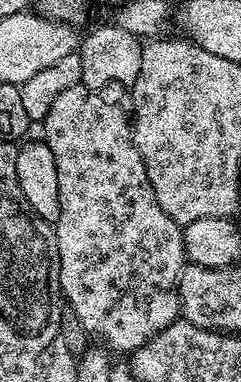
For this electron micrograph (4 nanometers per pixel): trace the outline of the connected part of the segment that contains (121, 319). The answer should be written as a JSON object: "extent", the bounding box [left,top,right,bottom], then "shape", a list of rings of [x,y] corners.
{"extent":[41,85,185,356],"shape":[[[77,85],[68,88],[66,92],[61,92],[57,100],[53,100],[52,107],[43,117],[41,123],[42,141],[47,143],[49,152],[53,152],[53,160],[57,160],[57,184],[59,185],[59,195],[61,196],[61,212],[59,218],[53,223],[55,228],[55,239],[57,240],[57,252],[59,253],[59,280],[58,289],[61,291],[61,298],[72,312],[77,316],[77,320],[83,325],[84,330],[92,339],[98,340],[108,351],[123,356],[130,355],[131,351],[141,348],[153,336],[157,336],[166,326],[173,324],[181,314],[179,308],[179,295],[176,293],[179,284],[179,273],[183,271],[185,265],[185,255],[183,252],[183,231],[178,222],[171,219],[163,211],[161,204],[157,204],[157,196],[153,192],[153,184],[149,184],[149,176],[145,172],[145,164],[141,160],[141,152],[137,152],[135,139],[133,137],[133,126],[129,121],[129,114],[126,109],[114,106],[109,99],[98,90],[90,90],[85,85]]]}

